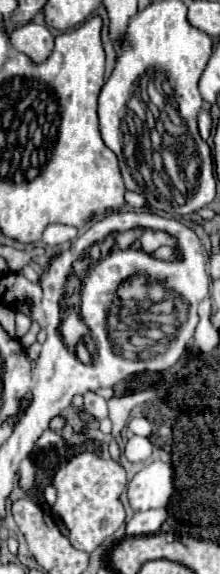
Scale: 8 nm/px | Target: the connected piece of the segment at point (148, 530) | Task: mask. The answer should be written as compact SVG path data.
M145 510L137 512L131 520L127 520L125 526L125 536L145 536L145 534L155 534L167 520L167 510Z

